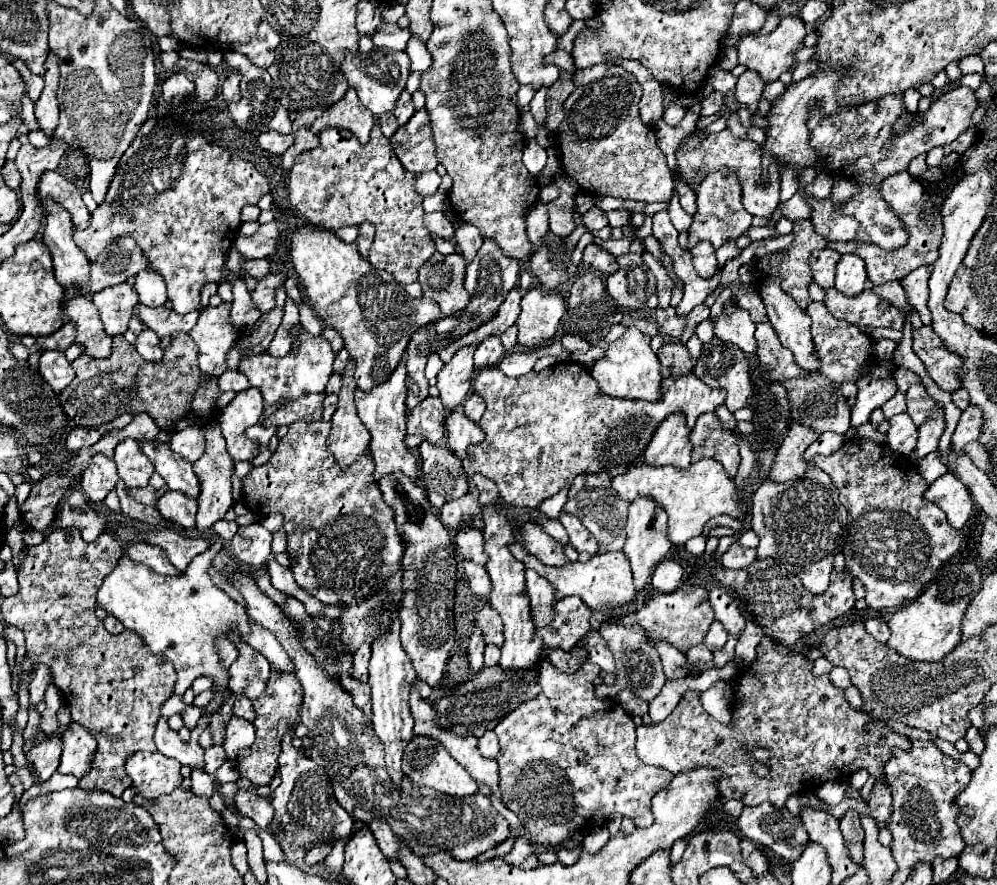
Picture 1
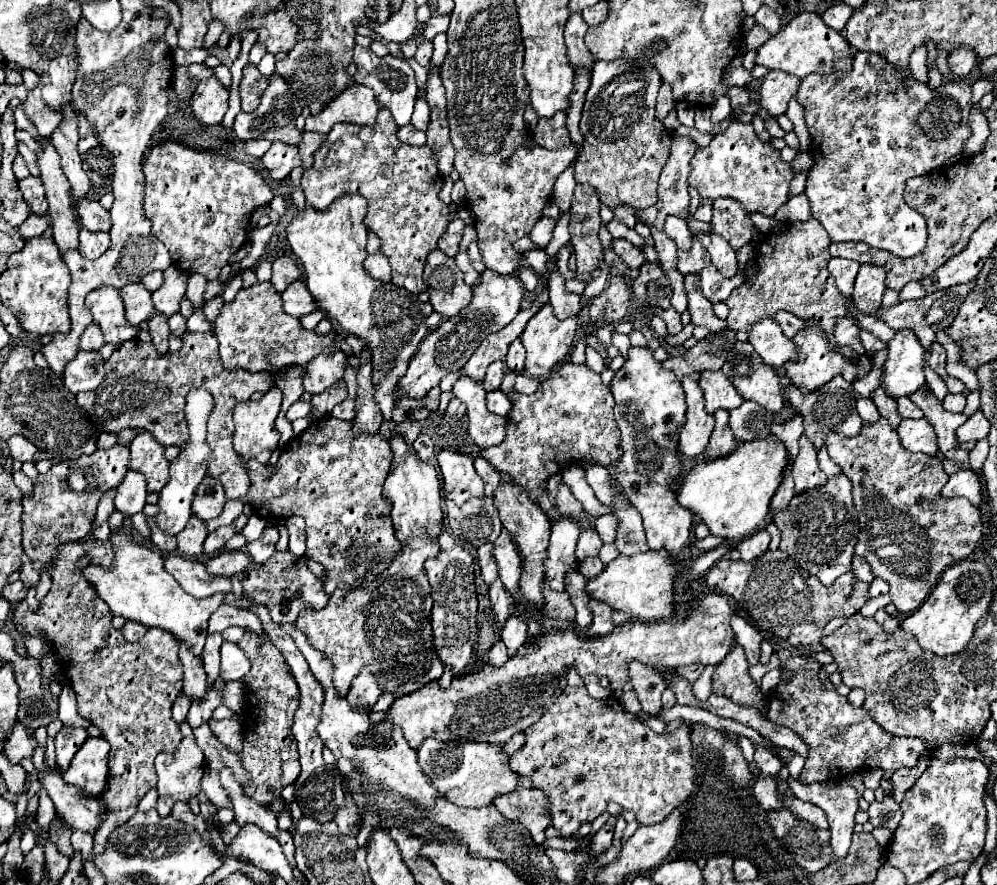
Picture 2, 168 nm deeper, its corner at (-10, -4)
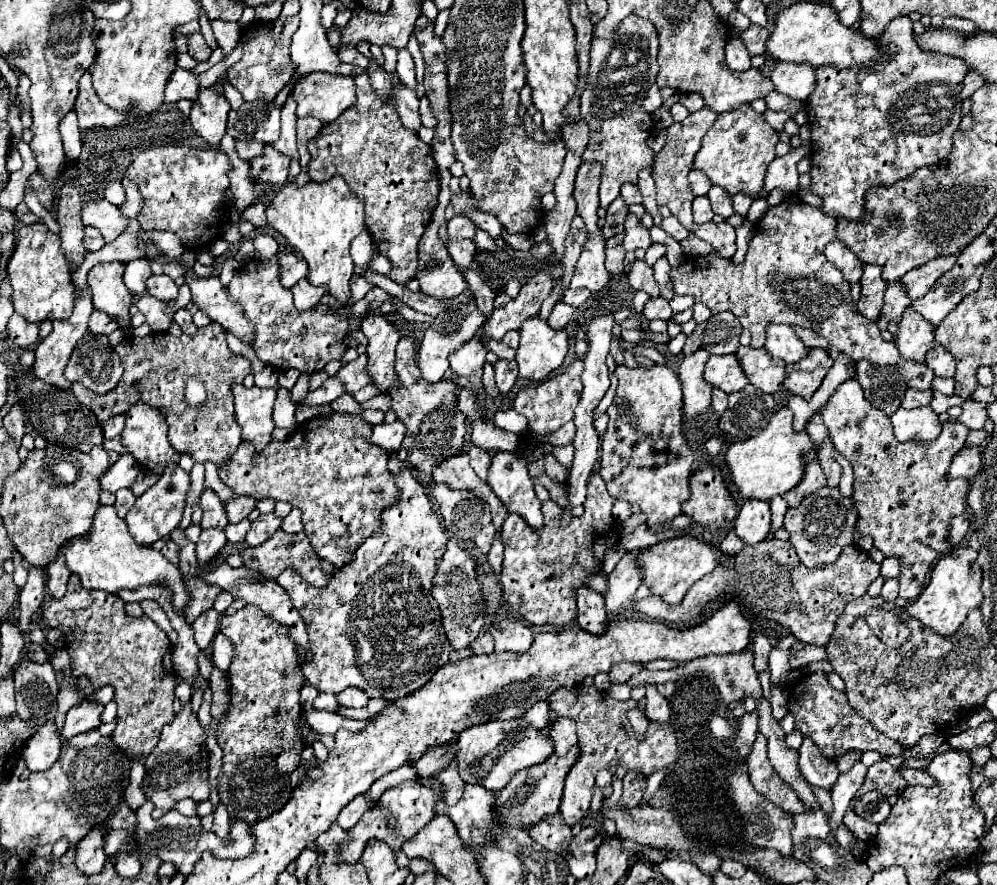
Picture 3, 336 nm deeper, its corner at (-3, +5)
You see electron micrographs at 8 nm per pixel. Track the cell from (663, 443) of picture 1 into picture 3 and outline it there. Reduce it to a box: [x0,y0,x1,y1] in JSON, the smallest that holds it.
[679,351,711,421]

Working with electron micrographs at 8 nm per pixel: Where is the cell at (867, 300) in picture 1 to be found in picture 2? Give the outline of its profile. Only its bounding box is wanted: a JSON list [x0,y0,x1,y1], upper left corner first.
[876,280,974,348]

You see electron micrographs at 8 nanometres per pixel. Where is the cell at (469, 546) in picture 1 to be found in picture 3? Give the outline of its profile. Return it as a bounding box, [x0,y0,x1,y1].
[499,473,619,627]

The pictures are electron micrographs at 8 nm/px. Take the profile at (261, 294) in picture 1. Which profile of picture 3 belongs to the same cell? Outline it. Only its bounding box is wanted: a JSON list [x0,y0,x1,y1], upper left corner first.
[291,279,325,311]

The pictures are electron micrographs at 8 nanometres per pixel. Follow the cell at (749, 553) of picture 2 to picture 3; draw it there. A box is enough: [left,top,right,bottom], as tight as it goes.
[735,501,771,545]

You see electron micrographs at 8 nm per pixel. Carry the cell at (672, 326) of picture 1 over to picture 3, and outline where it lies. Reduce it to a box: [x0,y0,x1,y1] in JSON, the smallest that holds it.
[643,297,673,321]

